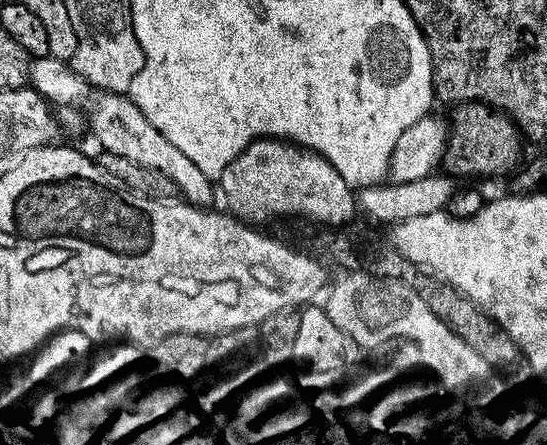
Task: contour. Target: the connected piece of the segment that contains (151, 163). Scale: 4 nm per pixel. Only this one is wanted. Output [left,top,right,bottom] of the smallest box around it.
[87,93,215,208]

